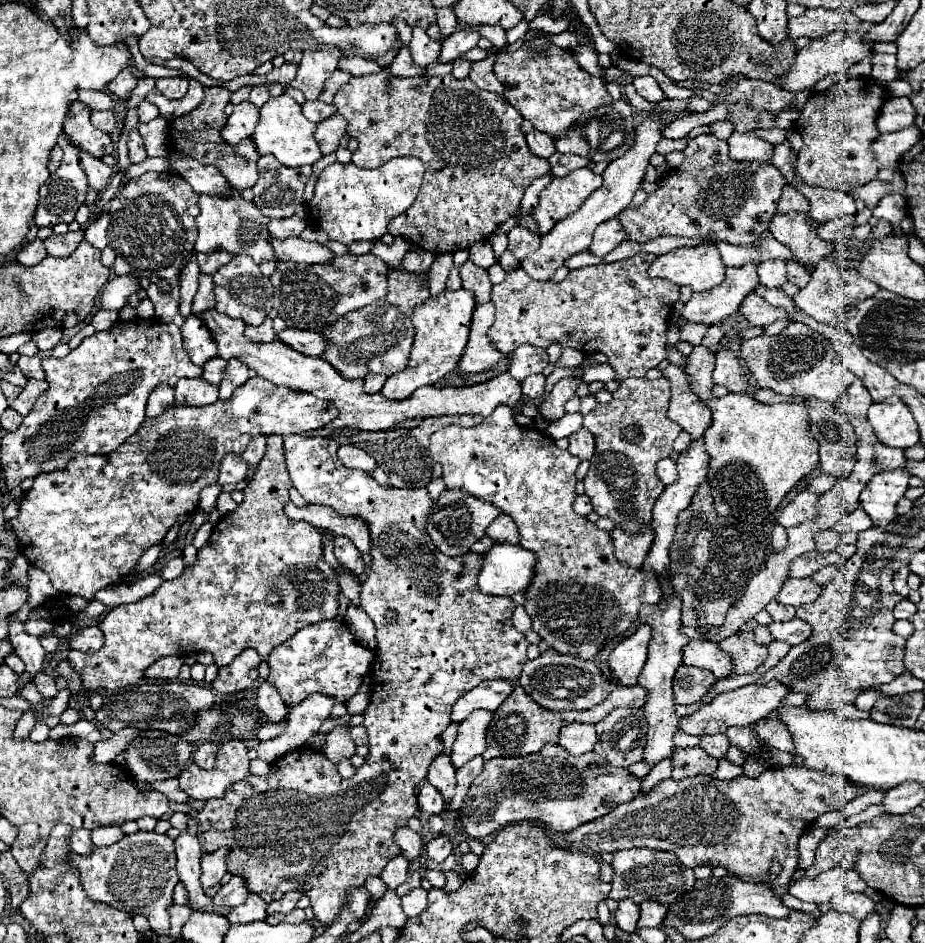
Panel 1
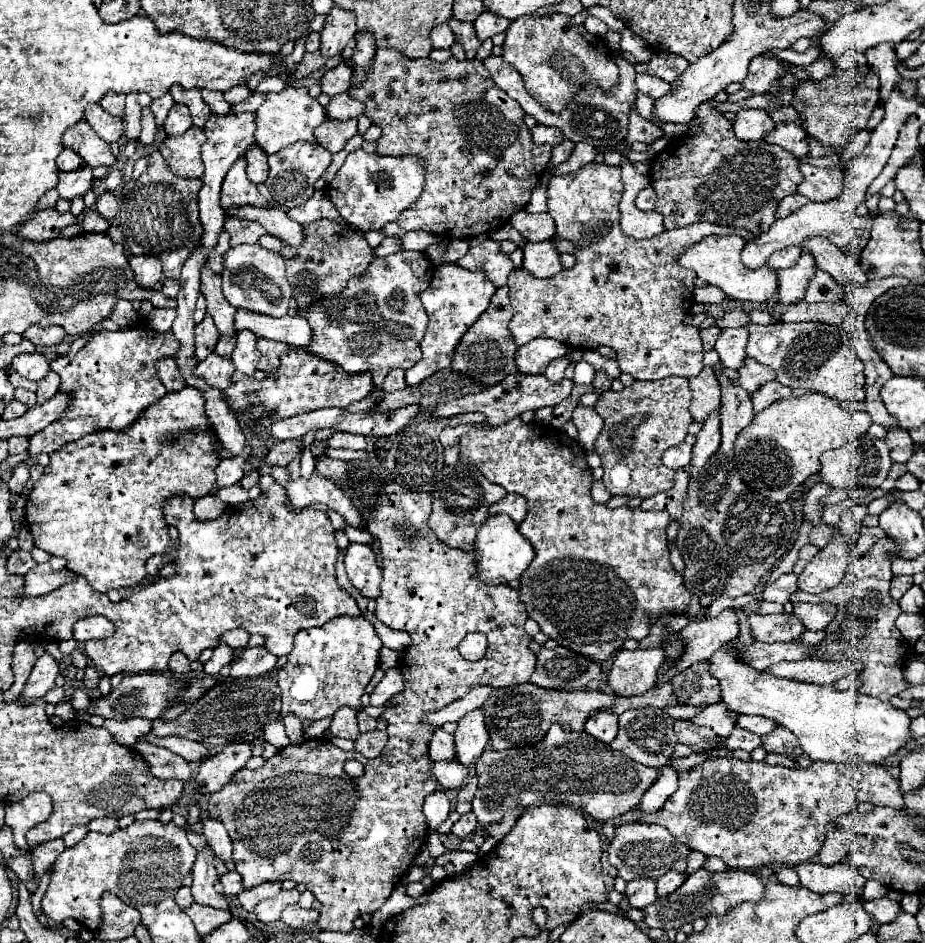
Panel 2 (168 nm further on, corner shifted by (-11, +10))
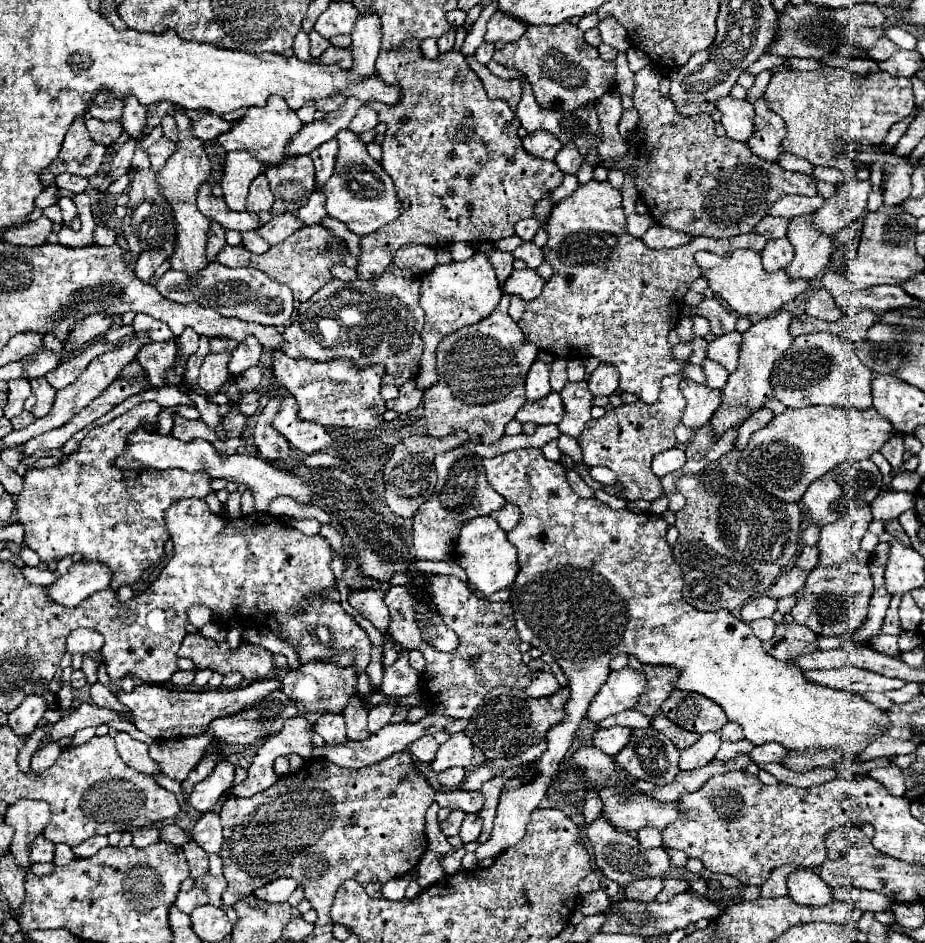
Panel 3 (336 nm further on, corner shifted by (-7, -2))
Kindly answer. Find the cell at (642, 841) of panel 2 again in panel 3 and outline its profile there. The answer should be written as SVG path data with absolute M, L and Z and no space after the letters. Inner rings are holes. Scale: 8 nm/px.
M599 816L597 820L589 822L583 826L583 832L587 836L587 840L593 846L593 858L597 868L611 880L615 880L619 886L627 886L635 880L641 878L649 878L649 876L661 876L669 870L671 860L667 856L667 852L663 848L653 848L653 850L643 850L639 846L639 840L623 830L617 830L611 826L609 820L605 820L605 816Z

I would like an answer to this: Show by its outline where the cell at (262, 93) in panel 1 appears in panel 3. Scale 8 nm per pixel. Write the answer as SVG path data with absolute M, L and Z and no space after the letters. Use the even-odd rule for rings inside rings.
M207 114L207 116L191 120L191 134L195 138L199 138L201 142L213 142L213 140L217 140L217 136L221 132L227 132L231 124L233 122L225 122L223 118Z

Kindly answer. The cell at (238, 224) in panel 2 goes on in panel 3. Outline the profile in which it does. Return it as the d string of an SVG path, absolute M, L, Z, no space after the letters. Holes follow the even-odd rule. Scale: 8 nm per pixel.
M285 212L285 214L273 216L273 220L269 224L265 224L263 228L259 228L259 234L273 246L273 244L279 244L281 240L285 240L287 236L291 236L293 232L297 232L303 226L305 224L295 214Z

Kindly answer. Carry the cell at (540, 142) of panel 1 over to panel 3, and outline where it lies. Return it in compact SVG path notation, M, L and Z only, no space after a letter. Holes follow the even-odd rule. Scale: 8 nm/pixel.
M533 132L523 138L523 148L543 160L555 160L557 152L561 150L561 142L551 132Z

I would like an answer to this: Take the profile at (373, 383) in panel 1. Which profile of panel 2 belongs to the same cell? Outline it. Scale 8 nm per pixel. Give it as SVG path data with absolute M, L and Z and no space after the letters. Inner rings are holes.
M393 368L389 374L387 374L387 378L385 378L385 382L383 382L383 390L385 392L395 392L397 388L405 388L407 384L405 384L405 372L401 370L401 368Z

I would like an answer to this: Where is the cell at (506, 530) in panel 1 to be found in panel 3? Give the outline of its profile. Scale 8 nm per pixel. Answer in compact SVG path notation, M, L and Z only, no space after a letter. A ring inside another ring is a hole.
M505 504L501 510L491 512L491 518L495 518L497 524L499 524L505 532L511 532L511 530L519 524L521 512L519 512L519 508L513 506L513 504Z

